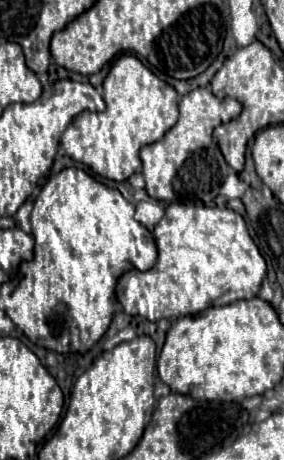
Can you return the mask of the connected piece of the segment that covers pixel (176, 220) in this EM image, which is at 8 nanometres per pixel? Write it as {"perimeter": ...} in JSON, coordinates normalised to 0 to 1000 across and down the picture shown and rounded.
{"perimeter":[[[606,439],[535,509],[556,535],[549,574],[514,591],[479,583],[437,591],[408,617],[408,648],[444,683],[493,683],[535,700],[563,691],[613,696],[908,639],[937,600],[937,570],[838,461]]]}

